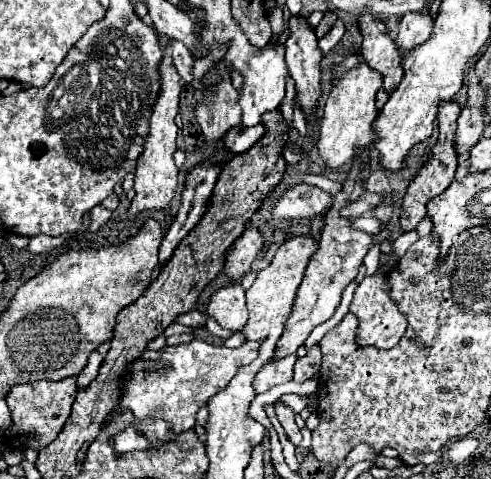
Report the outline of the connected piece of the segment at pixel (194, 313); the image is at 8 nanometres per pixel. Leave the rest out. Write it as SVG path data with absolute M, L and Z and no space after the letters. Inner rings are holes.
M189 310L187 314L179 316L179 318L177 318L177 322L179 322L179 324L185 324L185 326L199 328L199 326L205 326L205 318L207 318L207 314L205 314L205 312L199 312L199 310Z

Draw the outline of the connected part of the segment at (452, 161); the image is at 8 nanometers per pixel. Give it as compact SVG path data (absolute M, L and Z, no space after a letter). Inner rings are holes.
M449 102L449 104L441 104L439 106L439 140L437 144L431 148L431 158L425 162L425 166L419 170L417 178L411 182L405 198L403 198L403 212L401 212L401 226L405 232L415 230L417 224L427 216L427 202L445 192L445 188L453 182L455 172L457 172L457 150L455 150L455 130L457 130L457 116L459 116L461 108L457 106L457 102Z

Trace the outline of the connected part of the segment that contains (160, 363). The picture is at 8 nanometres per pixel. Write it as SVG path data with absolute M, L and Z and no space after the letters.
M193 340L189 344L167 346L159 352L145 352L139 360L135 360L129 368L129 376L123 382L123 396L119 408L109 420L115 420L127 408L133 410L139 422L157 416L169 420L175 432L187 432L195 424L197 410L207 406L209 398L213 398L219 390L227 386L227 382L237 374L237 370L257 358L259 342L245 342L241 348L225 348L213 346L203 340Z

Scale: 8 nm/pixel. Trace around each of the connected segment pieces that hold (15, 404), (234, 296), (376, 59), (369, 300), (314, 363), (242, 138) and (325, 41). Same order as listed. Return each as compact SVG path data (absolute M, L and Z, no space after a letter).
M77 376L63 378L59 382L53 380L37 380L29 384L15 384L9 394L5 396L5 402L11 410L11 420L17 432L13 436L7 436L7 444L11 448L33 448L35 444L29 440L29 436L37 436L39 448L49 446L61 428L65 426L65 420L71 414L71 404L77 396Z
M229 284L219 288L207 306L207 314L217 320L221 328L231 332L243 330L247 324L247 308L245 308L245 288L241 284Z
M361 14L357 16L363 44L361 44L361 56L365 62L383 72L385 84L399 84L403 80L403 68L401 68L401 54L395 46L395 42L387 36L385 22L375 14Z
M379 272L375 276L365 276L365 280L359 284L359 288L357 288L355 296L353 296L353 302L351 302L351 312L359 320L357 340L355 340L359 346L375 346L375 348L387 350L387 348L397 346L397 342L405 334L407 318L399 312L397 304L389 296L389 292L391 292L391 284Z
M315 346L307 352L305 358L297 360L293 380L295 382L305 382L305 380L313 378L319 372L319 368L321 368L321 352L319 352L319 346Z
M257 124L257 126L251 126L251 128L233 128L231 132L227 132L221 138L221 142L225 144L227 152L241 154L241 152L249 150L263 136L263 132L265 132L263 124Z
M337 19L337 22L333 24L333 28L319 40L319 42L321 42L319 48L323 50L323 54L327 54L327 52L341 40L341 36L343 36L343 22Z

